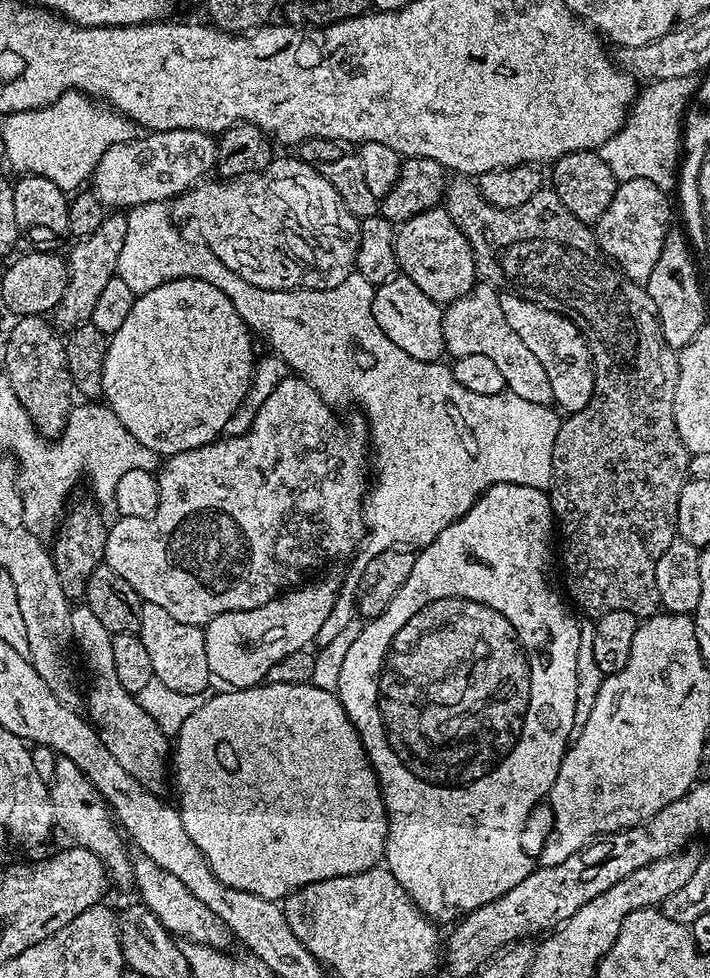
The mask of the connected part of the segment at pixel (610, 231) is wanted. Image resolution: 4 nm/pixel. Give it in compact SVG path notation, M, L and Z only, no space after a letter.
M646 178L620 182L610 206L594 225L601 252L636 284L647 285L658 254L662 254L662 242L666 242L666 234L674 220L674 208L668 205L668 198L667 191Z

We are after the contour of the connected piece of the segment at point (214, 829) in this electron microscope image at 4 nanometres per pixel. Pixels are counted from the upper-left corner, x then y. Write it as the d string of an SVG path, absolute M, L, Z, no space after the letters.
M263 683L254 688L220 690L217 696L209 695L186 718L179 732L174 736L174 747L170 752L170 772L176 776L176 792L180 795L178 811L194 846L202 850L210 870L228 888L246 890L277 902L283 901L308 885L325 880L365 872L377 867L384 860L384 847L388 841L388 812L380 793L380 783L372 763L368 761L360 735L350 722L346 710L340 704L339 695L316 688L313 684L270 684Z

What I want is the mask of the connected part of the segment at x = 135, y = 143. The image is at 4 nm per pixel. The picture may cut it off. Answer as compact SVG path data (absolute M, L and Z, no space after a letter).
M170 130L169 132L148 132L145 140L133 138L110 146L96 164L90 177L90 190L108 210L127 210L139 204L154 201L168 202L182 192L201 183L204 172L212 172L218 158L218 140L215 135L198 130Z

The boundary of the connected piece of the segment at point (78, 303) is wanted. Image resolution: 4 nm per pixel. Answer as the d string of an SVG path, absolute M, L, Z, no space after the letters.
M124 214L105 215L100 229L94 234L77 239L72 253L67 253L66 294L62 294L62 302L54 309L54 317L56 316L57 320L55 323L61 329L71 330L82 323L91 321L94 306L98 303L98 297L102 295L102 289L106 286L106 282L110 282L110 278L116 275L118 254L122 254L122 245L126 242L127 221L128 217Z

